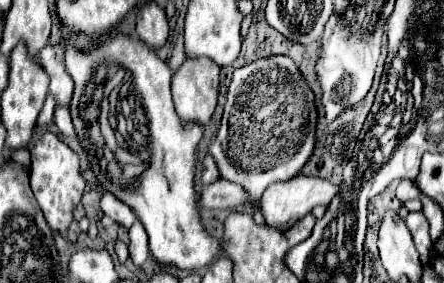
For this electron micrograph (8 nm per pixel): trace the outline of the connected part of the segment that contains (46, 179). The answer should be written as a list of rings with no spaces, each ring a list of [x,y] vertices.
[[[45,132],[31,150],[31,190],[35,200],[55,234],[65,234],[73,222],[73,212],[81,202],[85,190],[85,178],[79,170],[79,156],[65,146],[53,132]]]

